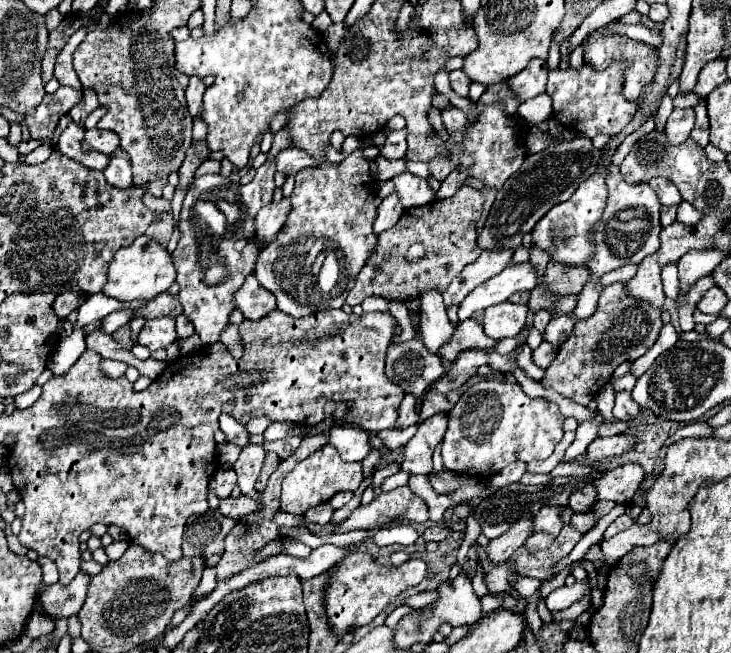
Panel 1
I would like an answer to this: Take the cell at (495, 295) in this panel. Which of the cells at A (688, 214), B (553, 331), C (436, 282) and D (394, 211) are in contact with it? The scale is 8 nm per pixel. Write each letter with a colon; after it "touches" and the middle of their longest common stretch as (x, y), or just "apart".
A: apart
B: apart
C: apart
D: apart

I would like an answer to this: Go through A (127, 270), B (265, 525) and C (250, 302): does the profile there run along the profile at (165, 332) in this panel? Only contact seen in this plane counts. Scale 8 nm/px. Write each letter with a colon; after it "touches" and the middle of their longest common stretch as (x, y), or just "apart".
A: apart
B: apart
C: apart

